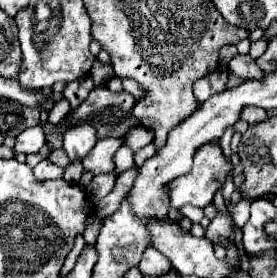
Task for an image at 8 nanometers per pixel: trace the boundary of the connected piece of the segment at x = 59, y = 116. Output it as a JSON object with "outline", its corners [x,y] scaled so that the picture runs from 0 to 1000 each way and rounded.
{"outline":[[[242,356],[202,367],[191,392],[177,403],[173,435],[188,446],[209,446],[253,399],[253,374]]]}

